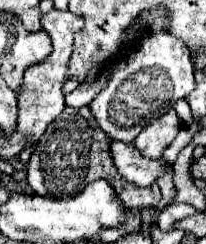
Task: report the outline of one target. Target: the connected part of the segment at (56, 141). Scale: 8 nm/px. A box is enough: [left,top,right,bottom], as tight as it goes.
[27,106,161,210]

